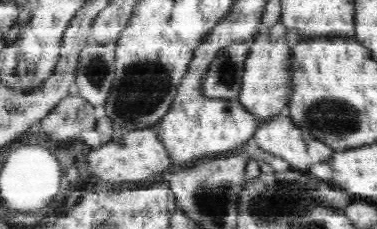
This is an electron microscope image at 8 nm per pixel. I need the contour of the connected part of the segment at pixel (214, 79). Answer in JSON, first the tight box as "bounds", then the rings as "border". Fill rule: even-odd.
{"bounds":[201,42,249,99],"border":[[[237,42],[223,48],[211,61],[209,70],[201,81],[204,97],[219,99],[239,98],[244,64],[249,54],[247,42]]]}

